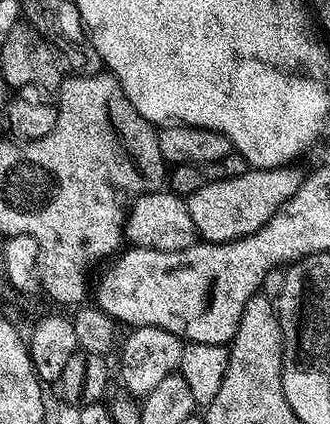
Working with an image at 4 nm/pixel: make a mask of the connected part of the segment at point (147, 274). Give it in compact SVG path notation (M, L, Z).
M272 219L245 237L235 238L233 241L195 243L183 251L126 248L112 262L114 265L109 273L109 289L98 291L96 304L104 313L111 315L114 321L118 323L126 321L126 326L129 327L159 325L176 333L186 342L229 345L239 327L243 307L247 307L252 297L258 296L265 277L280 270L277 269L280 265L289 267L294 264L285 254L285 231L284 224Z

